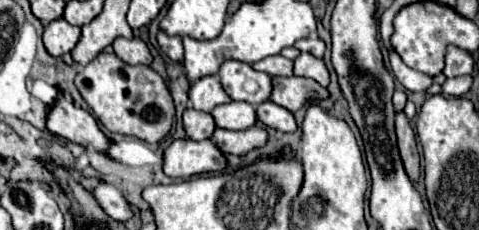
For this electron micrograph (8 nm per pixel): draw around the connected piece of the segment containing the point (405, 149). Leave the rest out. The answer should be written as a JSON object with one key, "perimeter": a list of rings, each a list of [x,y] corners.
{"perimeter":[[[399,113],[395,117],[395,127],[397,127],[397,145],[399,145],[401,159],[403,159],[403,167],[405,167],[407,175],[409,175],[409,179],[417,185],[417,179],[419,179],[419,173],[421,173],[419,151],[417,151],[415,133],[413,133],[405,113]]]}

